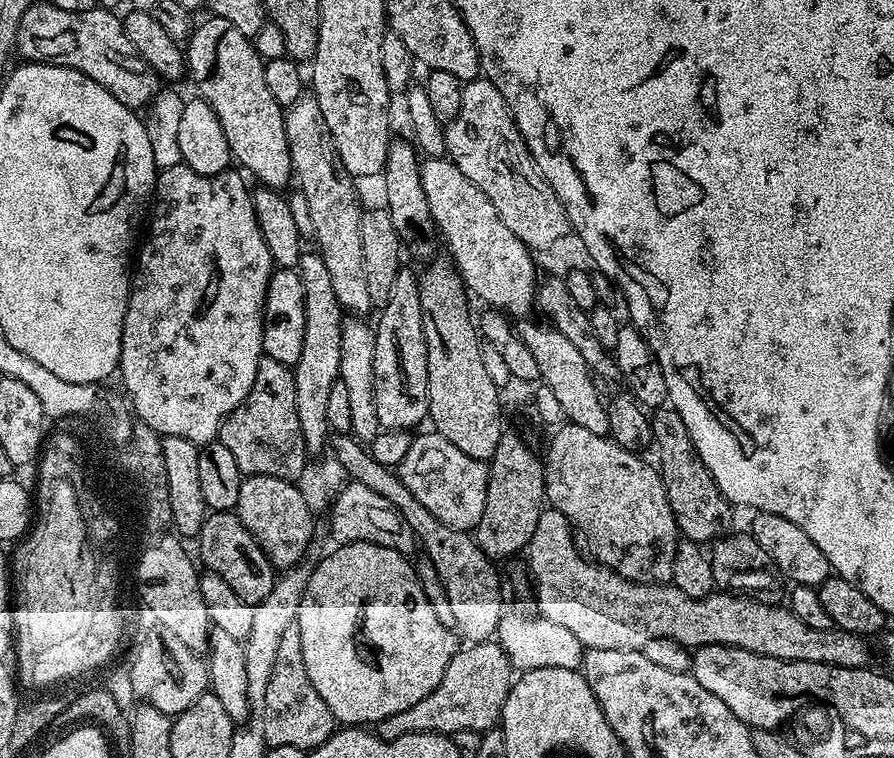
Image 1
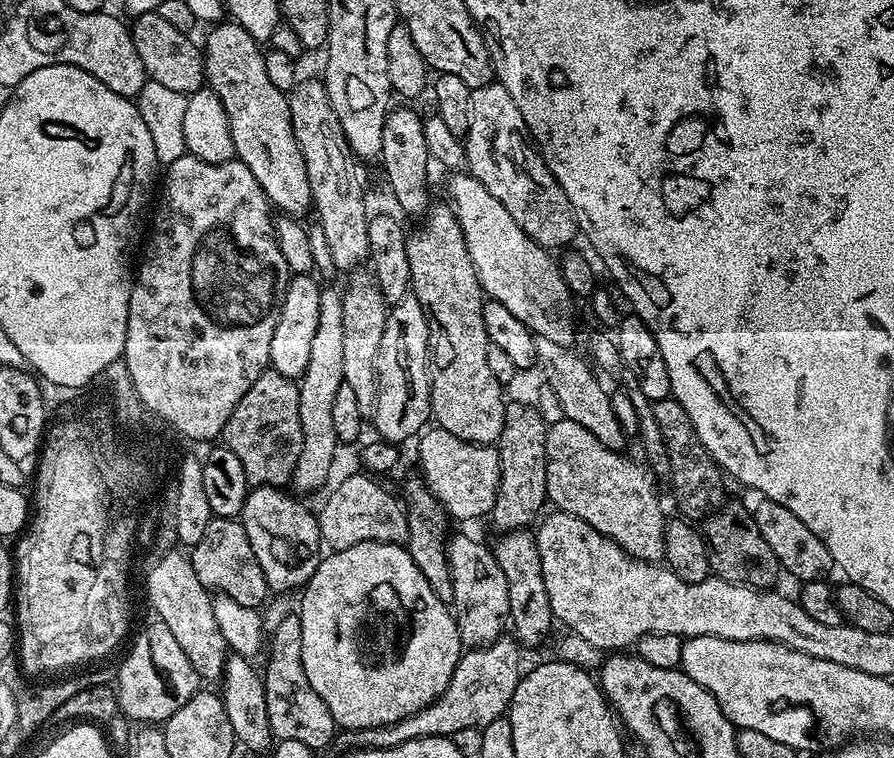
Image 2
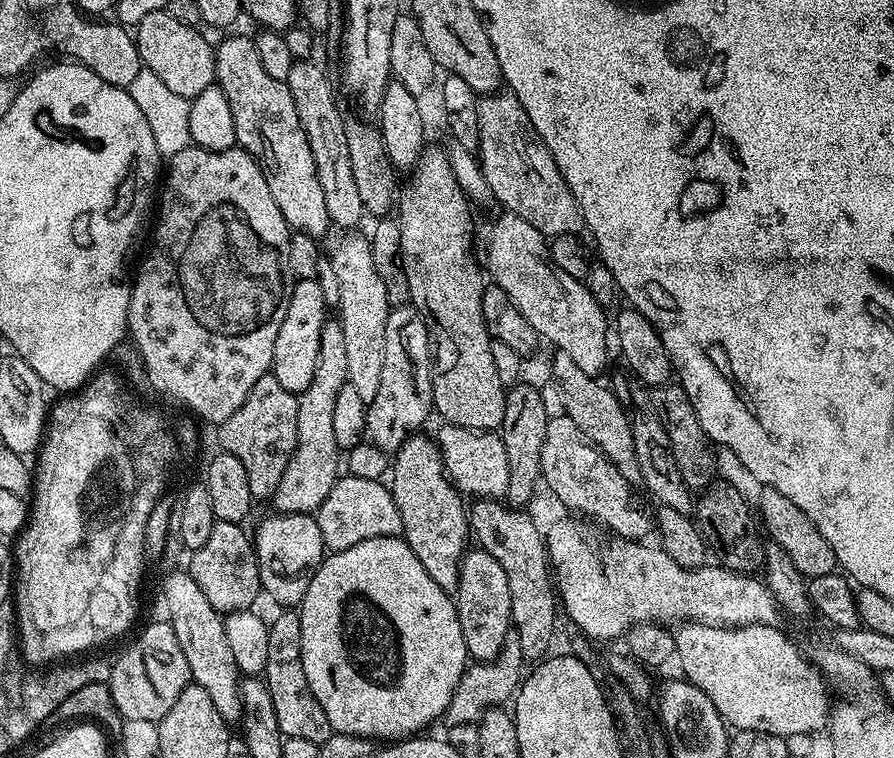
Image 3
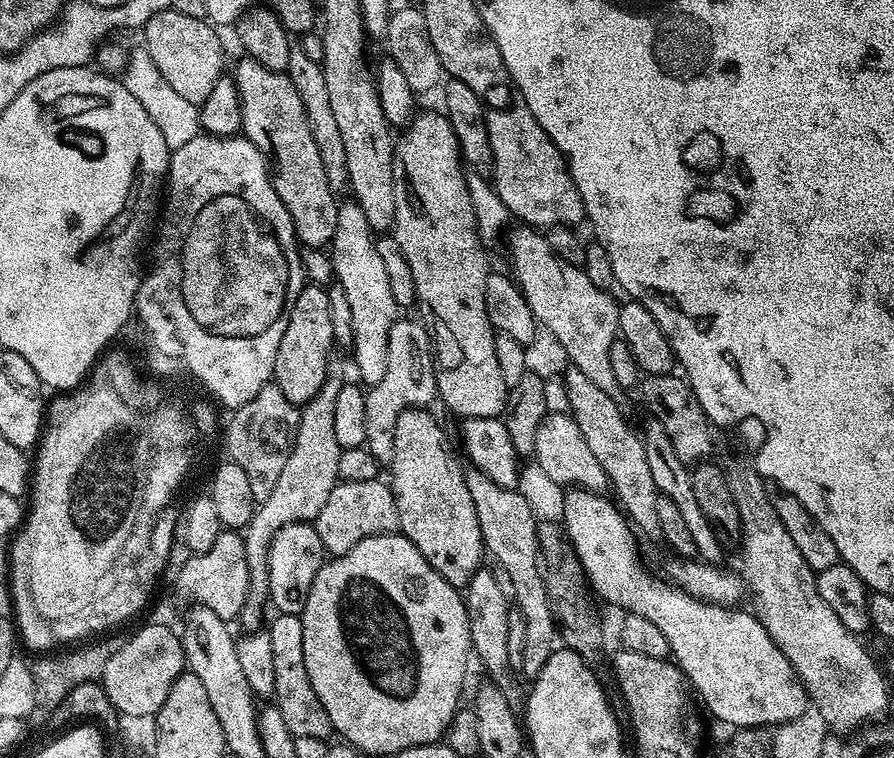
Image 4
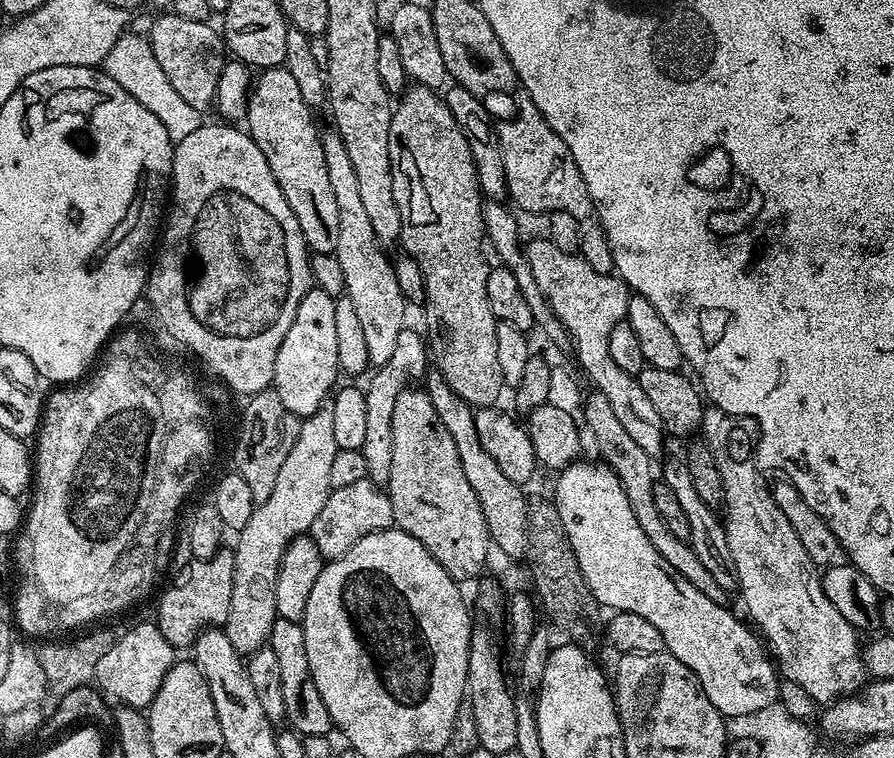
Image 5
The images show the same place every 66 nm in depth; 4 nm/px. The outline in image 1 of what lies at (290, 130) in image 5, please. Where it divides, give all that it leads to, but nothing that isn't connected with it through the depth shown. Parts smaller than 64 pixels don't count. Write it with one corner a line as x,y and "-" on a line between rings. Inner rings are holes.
209,15
205,24
197,23
193,27
191,36
186,41
186,72
196,83
199,99
205,100
218,114
222,122
222,130
226,134
226,142
230,142
230,150
235,163
249,177
257,176
259,183
265,188
284,190
293,183
294,173
292,170
292,159
288,149
286,138
286,126
284,125
285,109
270,94
266,87
266,74
264,73
265,61
256,52
256,45
249,37
242,34
242,30
234,30
226,18
218,18

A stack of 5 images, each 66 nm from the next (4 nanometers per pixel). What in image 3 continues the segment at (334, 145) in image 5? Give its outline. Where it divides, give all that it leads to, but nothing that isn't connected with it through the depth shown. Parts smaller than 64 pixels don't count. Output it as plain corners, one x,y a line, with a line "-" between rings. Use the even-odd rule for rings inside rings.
344,234
340,241
336,244
336,249
330,252
333,268
336,274
338,274
339,283
339,297
340,305
338,307
338,319
342,326
342,335
346,338
346,370
348,371
348,384
354,386
354,391
359,394
366,402
374,398
374,394
378,394
378,386
382,383
382,358
386,354
386,322
388,321
388,313
390,311
390,305
388,303
388,295
386,294
386,282
382,282
382,278
378,278
378,266
374,266
374,254
372,253
372,246
367,235
364,236
352,236
356,234

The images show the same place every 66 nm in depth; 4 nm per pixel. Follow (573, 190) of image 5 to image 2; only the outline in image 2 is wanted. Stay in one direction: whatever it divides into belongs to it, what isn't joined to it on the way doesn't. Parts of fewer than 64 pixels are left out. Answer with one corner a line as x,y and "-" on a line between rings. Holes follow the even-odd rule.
493,82
472,89
468,99
468,130
462,141
467,171
478,178
478,182
482,182
482,186
486,186
486,190
506,206
506,210
510,210
510,218
522,226
531,240
555,250
568,246
563,244
578,236
576,214
562,186
558,186
554,174
550,174
544,165
543,156
530,143
522,110
514,106
514,98
510,98
506,86

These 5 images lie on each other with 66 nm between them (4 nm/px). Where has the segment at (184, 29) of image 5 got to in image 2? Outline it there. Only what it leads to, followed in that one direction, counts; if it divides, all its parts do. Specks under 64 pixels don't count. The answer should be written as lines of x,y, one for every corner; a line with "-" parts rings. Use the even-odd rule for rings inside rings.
156,11
135,17
131,21
130,31
134,50
138,50
138,58
142,58
147,79
162,82
162,86
185,94
197,92
198,89
205,87
204,58
197,41
195,44
189,33
170,26
170,22
166,22

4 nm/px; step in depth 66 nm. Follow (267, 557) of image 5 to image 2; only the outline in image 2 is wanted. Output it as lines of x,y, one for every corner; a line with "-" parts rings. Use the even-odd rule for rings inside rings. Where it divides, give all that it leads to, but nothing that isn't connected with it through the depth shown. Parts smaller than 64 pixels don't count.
324,286
318,298
318,328
314,333
310,349
310,363
298,378
298,418
302,418
302,454
298,454
298,466
290,481
297,493
316,492
328,480
332,472
332,463
336,460
338,441
334,434
334,397
338,395
338,386
344,384
342,365
344,364
344,333
342,327
341,289

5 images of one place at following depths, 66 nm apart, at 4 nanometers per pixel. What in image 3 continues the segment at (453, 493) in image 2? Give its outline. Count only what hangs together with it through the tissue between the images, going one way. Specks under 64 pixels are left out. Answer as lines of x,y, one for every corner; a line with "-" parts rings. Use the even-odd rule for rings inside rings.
441,423
439,427
440,429
434,432
434,439
440,445
440,457
444,459
444,471
456,491
461,494
473,492
473,497
476,498
507,497
510,486
510,465
506,463
506,446
502,442
499,431
479,432
473,428
463,428
445,423

